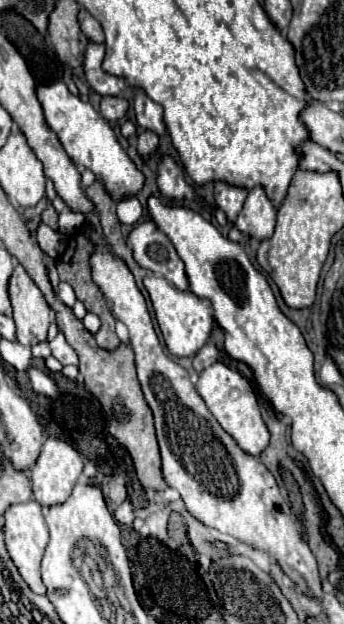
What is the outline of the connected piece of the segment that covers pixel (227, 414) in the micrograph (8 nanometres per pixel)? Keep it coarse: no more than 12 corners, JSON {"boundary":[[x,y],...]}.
{"boundary":[[224,363],[196,389],[222,429],[260,457],[270,431],[250,383]]}

